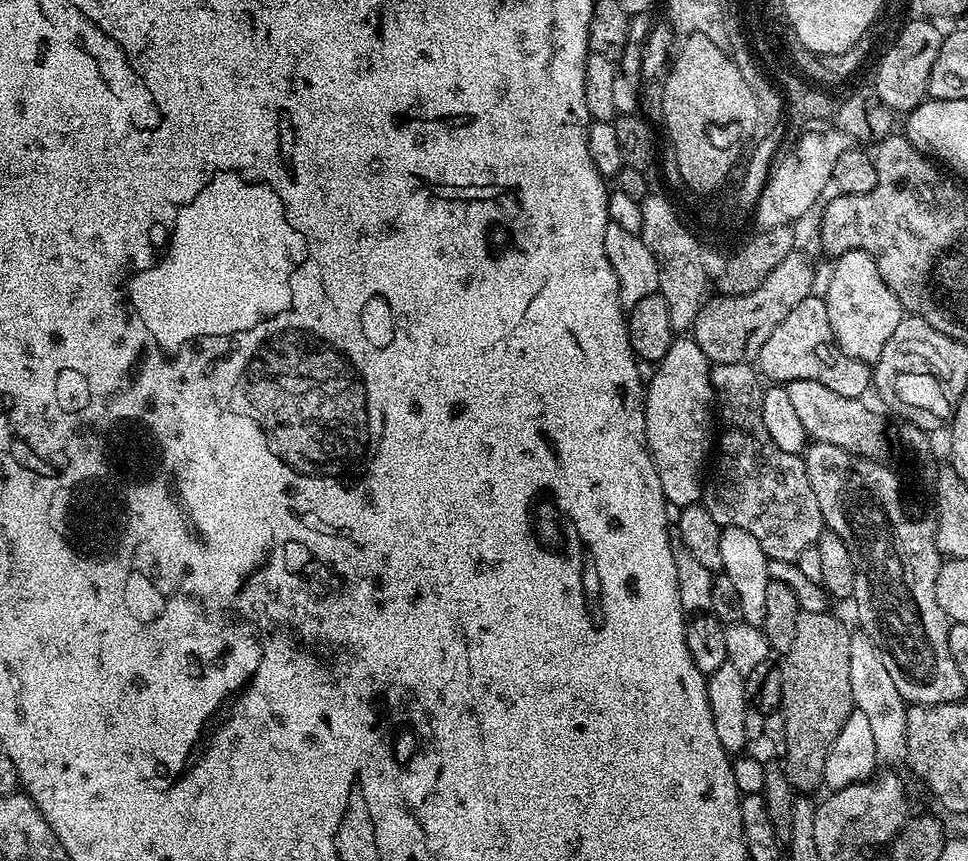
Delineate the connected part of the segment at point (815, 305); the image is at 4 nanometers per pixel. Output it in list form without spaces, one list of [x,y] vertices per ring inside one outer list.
[[[820,294],[802,298],[802,302],[798,302],[798,306],[778,322],[770,338],[766,338],[766,346],[762,346],[758,371],[765,381],[780,386],[810,378],[814,382],[822,382],[822,386],[830,386],[830,390],[834,390],[834,394],[842,394],[842,398],[855,400],[861,399],[865,395],[863,392],[873,387],[873,369],[866,362],[847,356],[832,339],[826,302]]]

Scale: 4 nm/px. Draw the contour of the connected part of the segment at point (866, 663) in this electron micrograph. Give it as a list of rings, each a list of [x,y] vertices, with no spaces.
[[[862,631],[852,632],[850,644],[850,690],[853,707],[869,720],[875,746],[877,767],[890,770],[907,761],[906,740],[907,703],[897,686],[891,681],[890,672],[879,660],[876,645]]]

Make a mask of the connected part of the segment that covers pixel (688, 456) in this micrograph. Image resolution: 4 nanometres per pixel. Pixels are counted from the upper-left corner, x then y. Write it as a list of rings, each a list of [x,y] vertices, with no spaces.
[[[676,338],[656,364],[653,380],[646,384],[644,417],[648,449],[658,470],[658,482],[662,482],[664,499],[677,509],[701,503],[704,494],[706,469],[714,452],[711,373],[712,364],[702,354],[702,346],[694,338]]]

